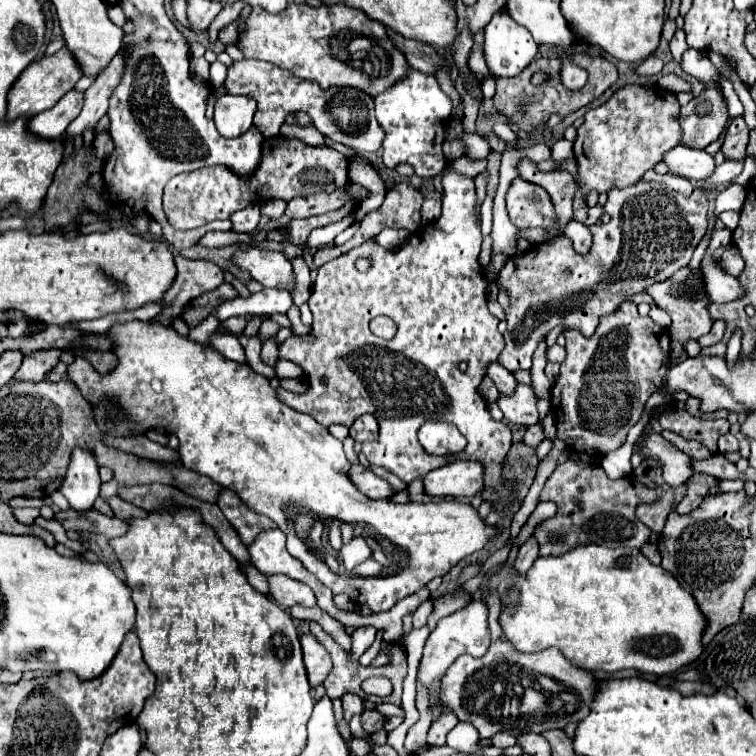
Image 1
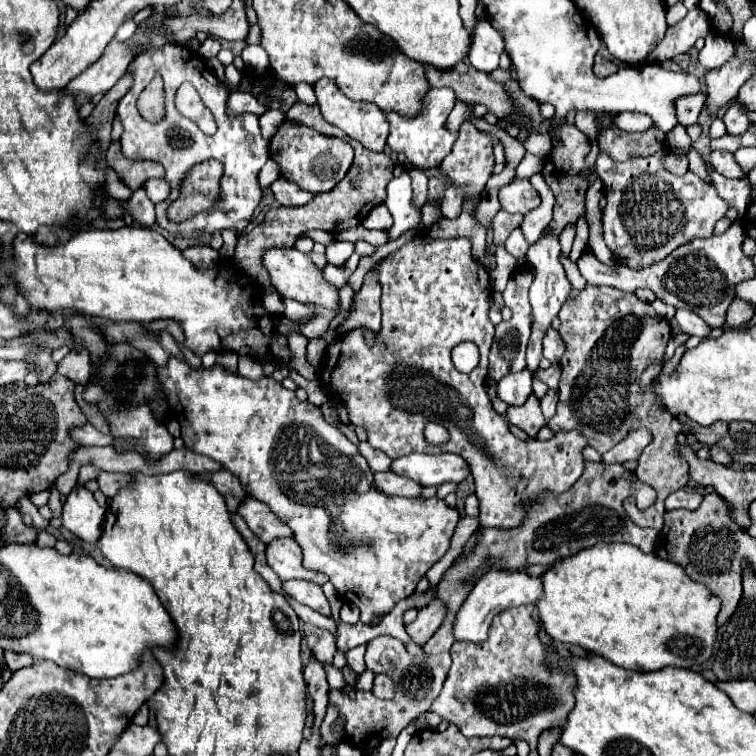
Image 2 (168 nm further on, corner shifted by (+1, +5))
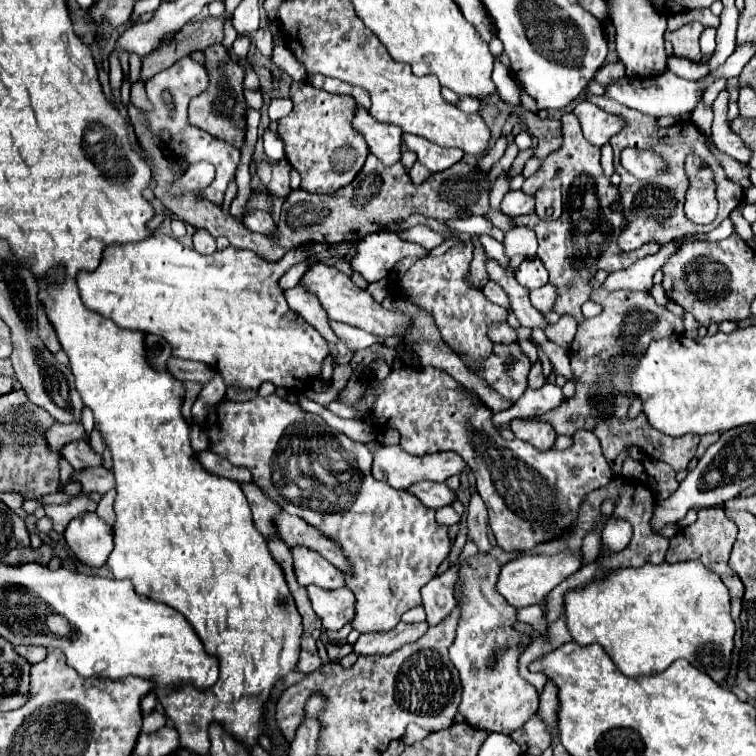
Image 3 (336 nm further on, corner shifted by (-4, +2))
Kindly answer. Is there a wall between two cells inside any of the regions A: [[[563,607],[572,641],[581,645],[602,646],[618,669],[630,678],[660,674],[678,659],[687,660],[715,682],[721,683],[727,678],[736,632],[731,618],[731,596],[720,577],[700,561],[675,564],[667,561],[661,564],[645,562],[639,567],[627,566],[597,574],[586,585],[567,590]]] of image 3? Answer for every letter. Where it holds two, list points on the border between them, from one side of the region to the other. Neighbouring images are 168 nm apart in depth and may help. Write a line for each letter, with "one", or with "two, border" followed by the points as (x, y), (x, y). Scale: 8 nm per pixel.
A: one

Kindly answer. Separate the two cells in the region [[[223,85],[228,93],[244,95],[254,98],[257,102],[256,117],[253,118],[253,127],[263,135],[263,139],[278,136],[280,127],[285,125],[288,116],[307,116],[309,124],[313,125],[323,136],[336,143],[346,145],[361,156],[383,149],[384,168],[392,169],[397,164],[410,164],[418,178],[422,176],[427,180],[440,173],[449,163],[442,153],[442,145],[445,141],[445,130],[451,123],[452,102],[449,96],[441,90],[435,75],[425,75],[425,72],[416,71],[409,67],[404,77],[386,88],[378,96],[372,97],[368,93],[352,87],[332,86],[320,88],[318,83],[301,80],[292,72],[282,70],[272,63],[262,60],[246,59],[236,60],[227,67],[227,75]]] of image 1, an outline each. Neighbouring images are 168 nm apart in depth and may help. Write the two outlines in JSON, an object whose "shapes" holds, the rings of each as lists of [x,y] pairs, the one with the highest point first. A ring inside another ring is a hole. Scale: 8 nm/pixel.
{"shapes":[[[[236,60],[227,67],[223,85],[228,93],[254,98],[257,102],[253,127],[263,135],[263,139],[278,136],[280,127],[285,125],[288,116],[307,116],[323,136],[336,143],[346,145],[361,156],[372,154],[382,147],[384,131],[378,125],[375,114],[375,97],[352,87],[332,86],[320,88],[318,83],[301,80],[292,72],[282,70],[272,63],[262,60]]],[[[409,67],[404,77],[375,96],[375,114],[378,125],[384,131],[384,168],[392,169],[397,164],[410,164],[418,178],[427,180],[440,173],[449,163],[442,153],[445,130],[451,123],[452,102],[441,90],[435,75],[425,75]]]]}

